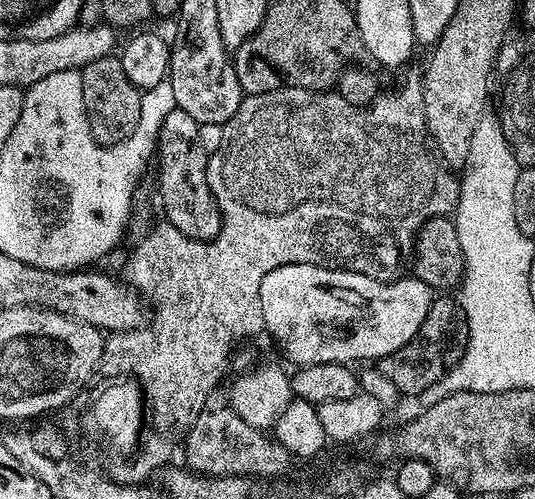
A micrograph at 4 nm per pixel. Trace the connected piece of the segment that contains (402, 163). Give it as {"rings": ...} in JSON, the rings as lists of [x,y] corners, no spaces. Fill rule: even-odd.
{"rings":[[[417,74],[409,76],[402,82],[398,92],[389,92],[386,96],[385,94],[386,92],[378,95],[369,107],[352,105],[351,102],[347,102],[346,98],[341,97],[337,90],[312,92],[306,88],[278,86],[254,96],[246,95],[235,115],[226,124],[222,124],[223,140],[219,145],[219,150],[209,153],[207,162],[209,189],[223,217],[217,237],[214,240],[194,241],[187,238],[187,234],[175,230],[175,226],[161,222],[161,225],[146,240],[141,241],[137,249],[130,254],[129,261],[125,264],[126,277],[124,276],[124,279],[129,287],[136,289],[150,305],[153,303],[153,312],[151,308],[151,319],[147,326],[137,329],[141,336],[133,336],[129,344],[137,344],[137,372],[145,372],[145,368],[149,368],[149,360],[153,360],[153,364],[161,364],[161,368],[165,368],[165,376],[169,376],[169,384],[153,384],[153,392],[161,392],[161,396],[169,392],[169,404],[161,404],[161,408],[157,408],[157,412],[161,412],[161,416],[157,416],[161,424],[177,424],[177,428],[180,428],[183,434],[188,433],[189,427],[195,422],[195,418],[203,410],[209,397],[214,395],[216,388],[213,387],[220,382],[221,375],[224,374],[225,367],[229,364],[233,344],[265,328],[259,296],[263,281],[261,272],[264,272],[265,275],[270,274],[271,270],[275,270],[273,264],[287,266],[285,260],[317,260],[315,264],[317,267],[358,272],[368,278],[386,282],[395,280],[402,275],[401,255],[408,248],[410,251],[414,247],[415,237],[421,225],[432,219],[433,216],[449,216],[454,211],[459,198],[461,181],[458,173],[441,159],[440,152],[431,143],[429,128],[425,124],[423,114],[421,76]]]}

